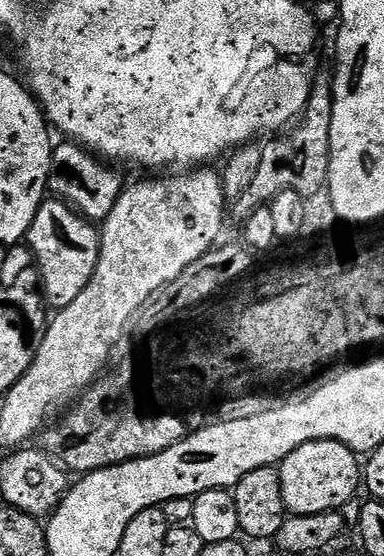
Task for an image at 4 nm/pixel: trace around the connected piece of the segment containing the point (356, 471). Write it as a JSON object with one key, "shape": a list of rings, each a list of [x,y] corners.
{"shape":[[[312,440],[299,446],[279,465],[286,509],[295,516],[344,509],[344,504],[352,502],[357,487],[360,489],[363,484],[363,468],[357,460],[358,453],[334,440]]]}

